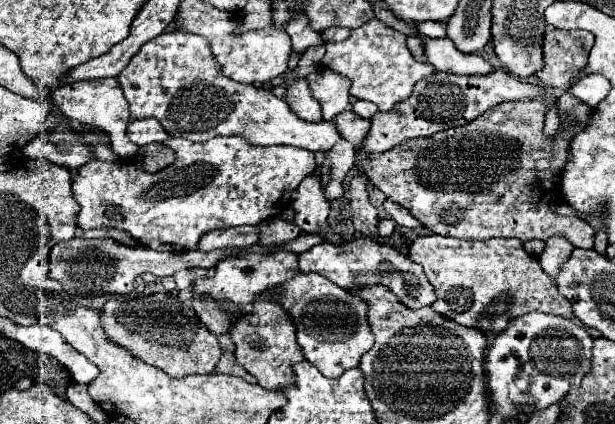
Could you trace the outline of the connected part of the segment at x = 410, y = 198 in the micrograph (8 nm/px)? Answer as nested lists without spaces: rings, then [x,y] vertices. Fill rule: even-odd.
[[[548,30],[544,32],[544,38],[542,38],[542,58],[544,58],[544,66],[534,74],[542,80],[544,86],[552,86],[548,91],[544,91],[542,96],[534,98],[534,100],[524,100],[524,102],[506,102],[506,104],[498,104],[494,108],[490,108],[486,114],[478,116],[476,120],[472,120],[470,124],[464,124],[464,126],[458,126],[458,128],[452,128],[452,130],[444,130],[444,132],[438,132],[434,136],[426,136],[426,138],[410,138],[398,146],[394,146],[392,150],[386,150],[382,154],[372,154],[372,156],[362,156],[360,152],[356,152],[356,168],[360,172],[366,174],[366,178],[376,186],[380,188],[386,198],[390,198],[392,202],[404,206],[414,218],[418,218],[430,232],[434,234],[440,234],[440,236],[452,236],[452,238],[460,238],[460,240],[490,240],[490,238],[496,238],[496,236],[502,236],[502,238],[520,238],[522,242],[524,240],[532,240],[532,238],[538,238],[538,240],[546,240],[550,236],[564,236],[566,240],[570,240],[576,248],[592,248],[594,246],[594,228],[590,224],[586,224],[582,218],[578,216],[560,216],[556,214],[556,206],[562,202],[562,194],[560,194],[560,178],[562,178],[562,170],[566,166],[566,162],[570,160],[570,142],[576,134],[580,134],[582,130],[586,130],[586,126],[590,126],[590,118],[592,118],[592,108],[584,102],[580,102],[579,99],[572,96],[569,92],[563,93],[559,98],[554,92],[556,88],[562,88],[562,90],[568,90],[570,88],[570,78],[578,76],[578,72],[582,70],[582,66],[586,64],[588,60],[588,54],[592,50],[592,44],[594,44],[594,34],[586,32],[586,30]],[[555,104],[558,106],[558,111],[561,115],[573,115],[576,117],[576,126],[574,130],[564,130],[564,128],[558,128],[556,134],[552,138],[548,138],[544,134],[544,114],[546,110],[549,110],[550,106]]]

